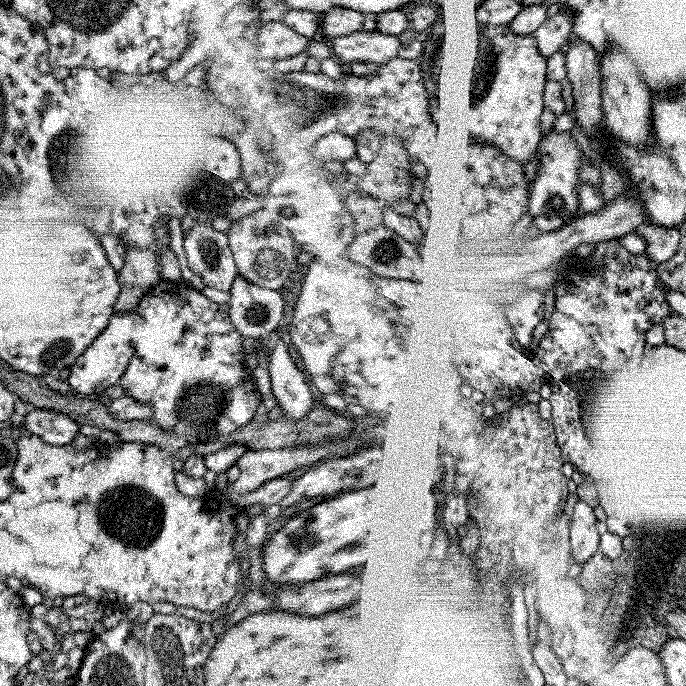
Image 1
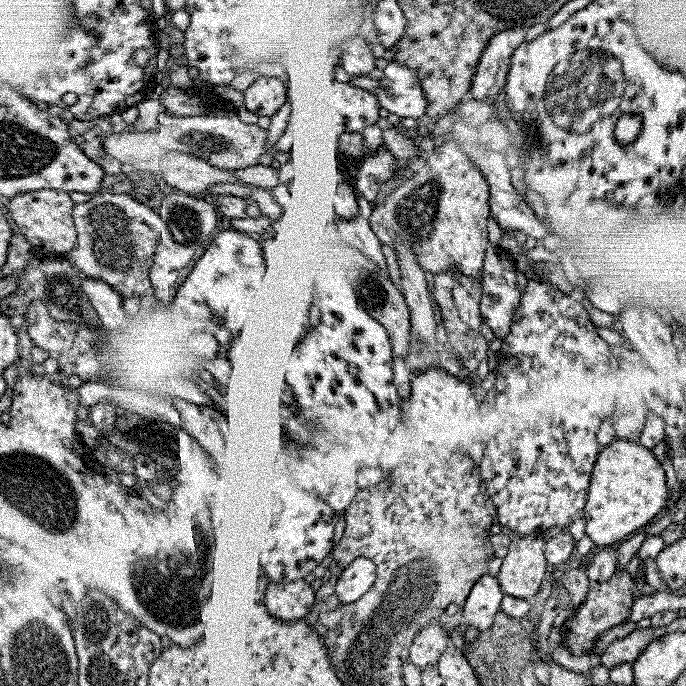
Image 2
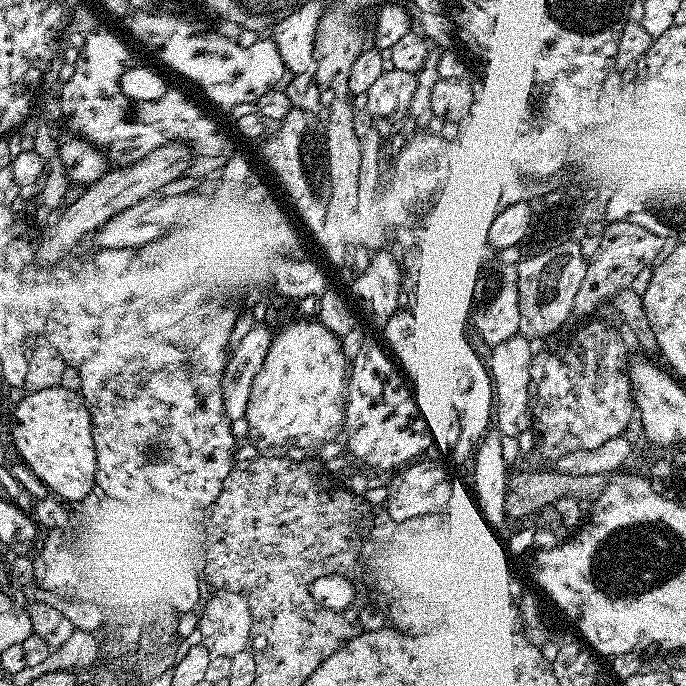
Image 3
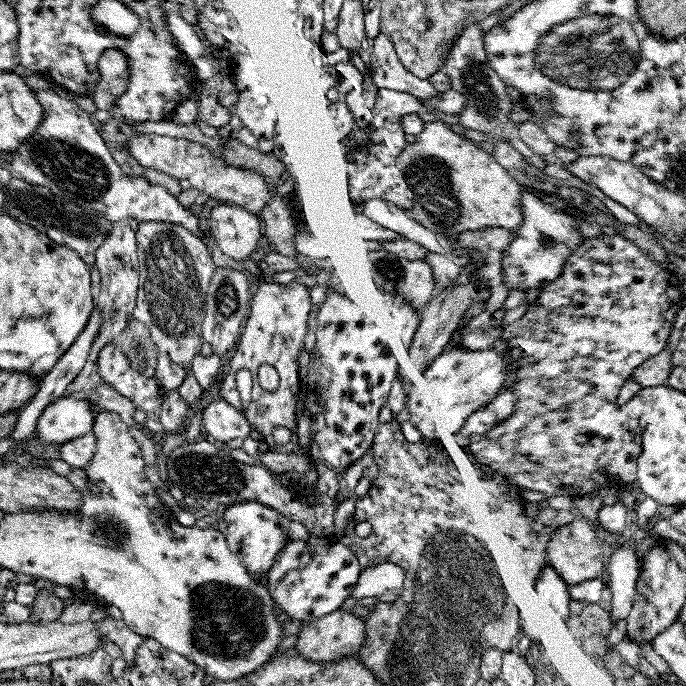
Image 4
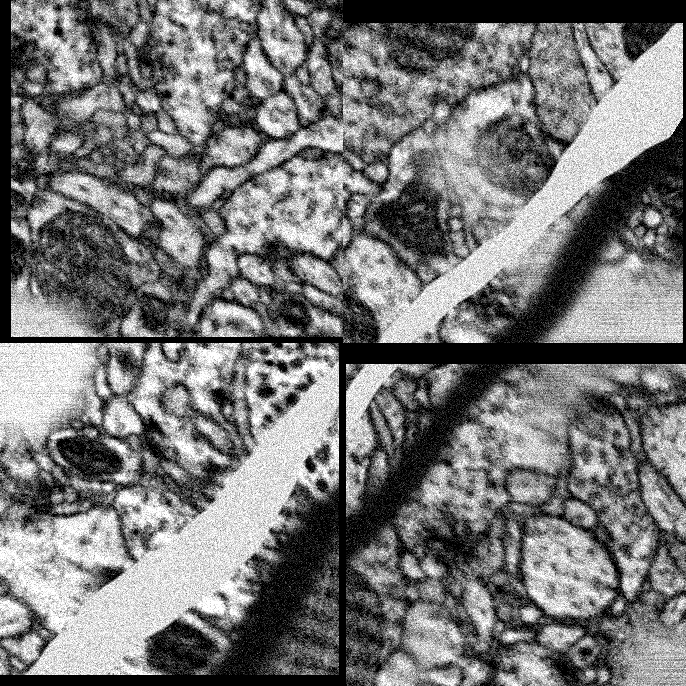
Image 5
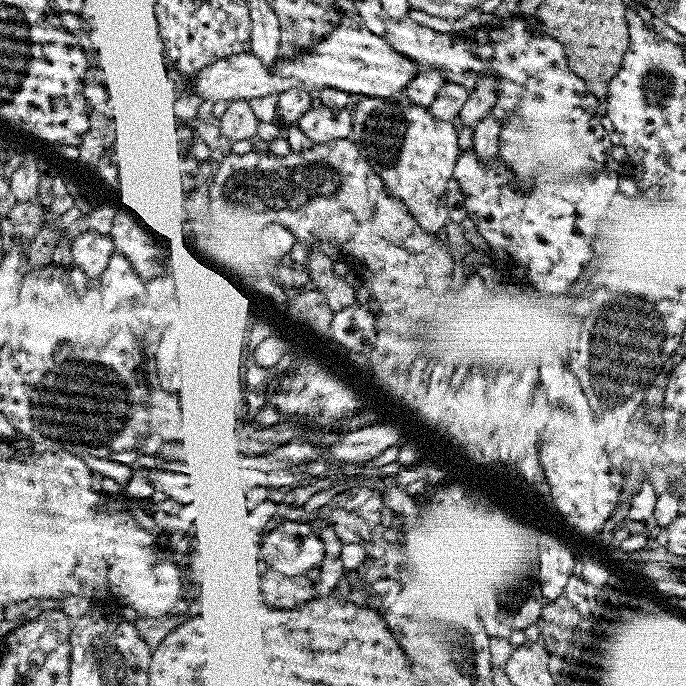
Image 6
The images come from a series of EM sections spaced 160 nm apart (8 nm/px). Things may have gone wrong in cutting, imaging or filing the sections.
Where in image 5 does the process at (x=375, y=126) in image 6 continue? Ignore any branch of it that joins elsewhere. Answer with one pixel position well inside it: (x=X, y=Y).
(x=373, y=298)

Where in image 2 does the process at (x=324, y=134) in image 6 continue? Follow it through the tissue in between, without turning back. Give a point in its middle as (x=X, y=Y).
(x=350, y=107)

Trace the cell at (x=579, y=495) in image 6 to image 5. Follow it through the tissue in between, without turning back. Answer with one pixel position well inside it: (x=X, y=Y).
(x=571, y=572)

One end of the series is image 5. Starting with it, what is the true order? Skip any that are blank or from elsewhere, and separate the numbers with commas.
5, 4, 2, 3, 1, 6

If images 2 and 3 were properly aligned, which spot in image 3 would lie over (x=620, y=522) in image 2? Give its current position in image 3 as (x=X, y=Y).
(x=53, y=482)

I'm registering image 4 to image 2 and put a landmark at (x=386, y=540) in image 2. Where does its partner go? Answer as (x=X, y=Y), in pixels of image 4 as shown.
(x=402, y=544)

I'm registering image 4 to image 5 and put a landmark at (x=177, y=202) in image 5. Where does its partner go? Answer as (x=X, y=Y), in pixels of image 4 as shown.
(x=242, y=207)

